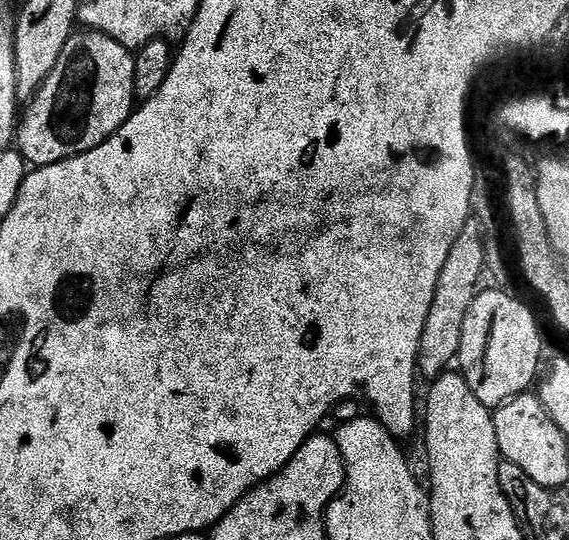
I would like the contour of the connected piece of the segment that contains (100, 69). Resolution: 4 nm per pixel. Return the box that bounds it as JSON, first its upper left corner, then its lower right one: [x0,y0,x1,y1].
[16,28,136,167]

